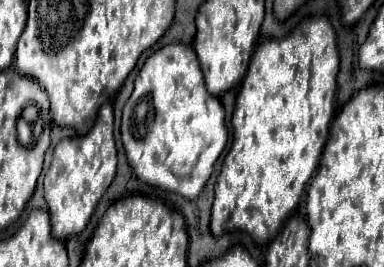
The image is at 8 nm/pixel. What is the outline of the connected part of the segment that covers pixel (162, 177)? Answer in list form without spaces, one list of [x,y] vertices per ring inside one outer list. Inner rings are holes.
[[[172,43],[156,53],[152,53],[142,65],[134,91],[124,105],[122,115],[122,143],[128,155],[128,163],[134,169],[134,175],[154,187],[178,193],[186,199],[196,199],[208,177],[212,175],[214,163],[226,147],[228,131],[224,125],[224,107],[218,97],[208,95],[204,87],[204,75],[200,71],[200,63],[196,59],[196,51],[192,45]]]

